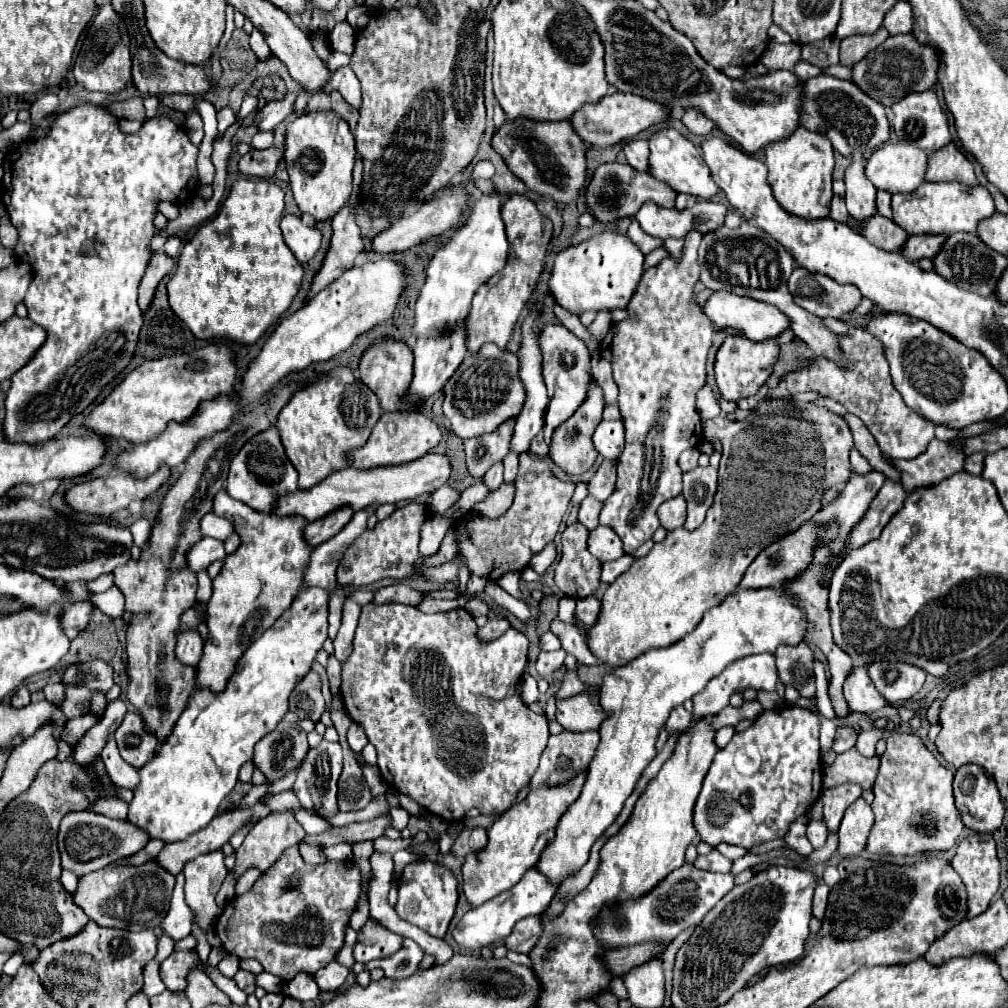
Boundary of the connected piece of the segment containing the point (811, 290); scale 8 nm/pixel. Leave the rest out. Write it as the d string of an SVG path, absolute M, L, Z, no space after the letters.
M795 263L793 275L787 281L789 293L793 293L793 301L807 309L809 313L825 319L839 319L845 313L851 313L859 301L861 293L853 285L839 285L827 275L811 273Z

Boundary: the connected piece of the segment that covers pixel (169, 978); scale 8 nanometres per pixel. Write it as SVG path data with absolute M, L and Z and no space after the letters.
M185 949L185 951L173 951L159 967L161 979L167 987L167 991L185 991L187 977L191 971L199 969L195 961L195 949Z

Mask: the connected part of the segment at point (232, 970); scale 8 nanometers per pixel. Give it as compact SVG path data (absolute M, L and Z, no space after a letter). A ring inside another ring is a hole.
M225 955L217 967L225 977L235 977L235 973L239 971L239 959L233 955Z

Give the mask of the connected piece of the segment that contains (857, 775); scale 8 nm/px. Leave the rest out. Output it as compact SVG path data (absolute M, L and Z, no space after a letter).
M849 749L843 755L837 755L835 763L823 769L823 787L831 787L837 783L861 783L863 789L871 789L877 777L879 757L863 757L857 749Z

